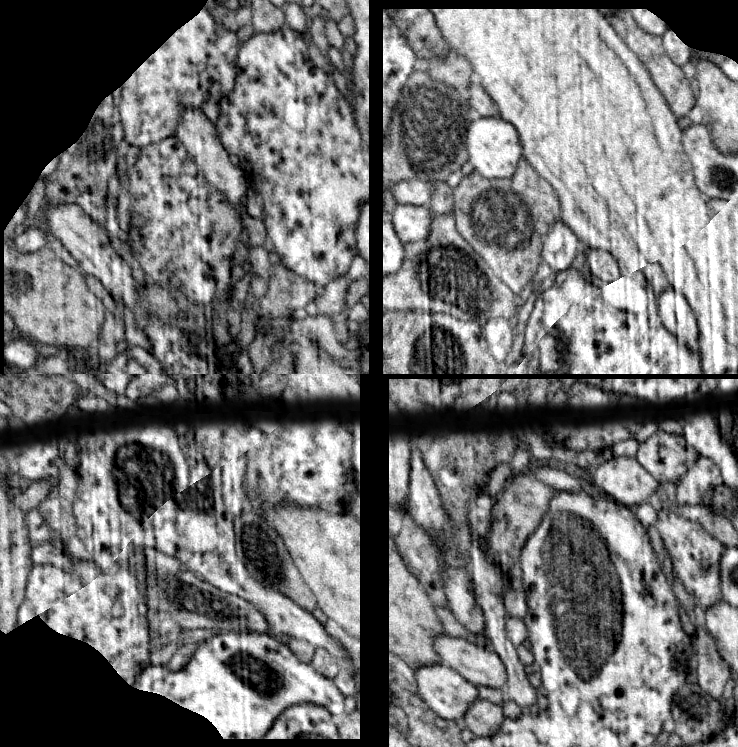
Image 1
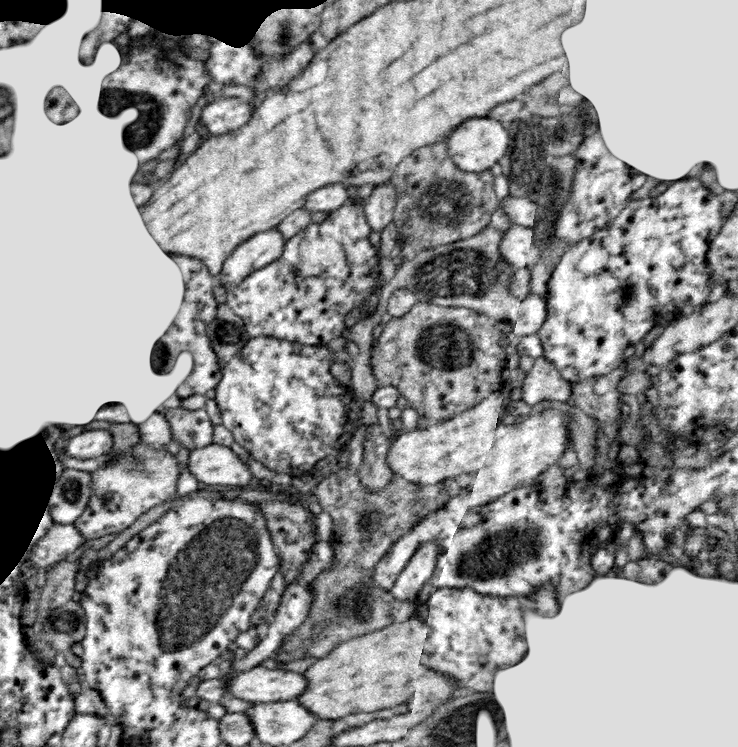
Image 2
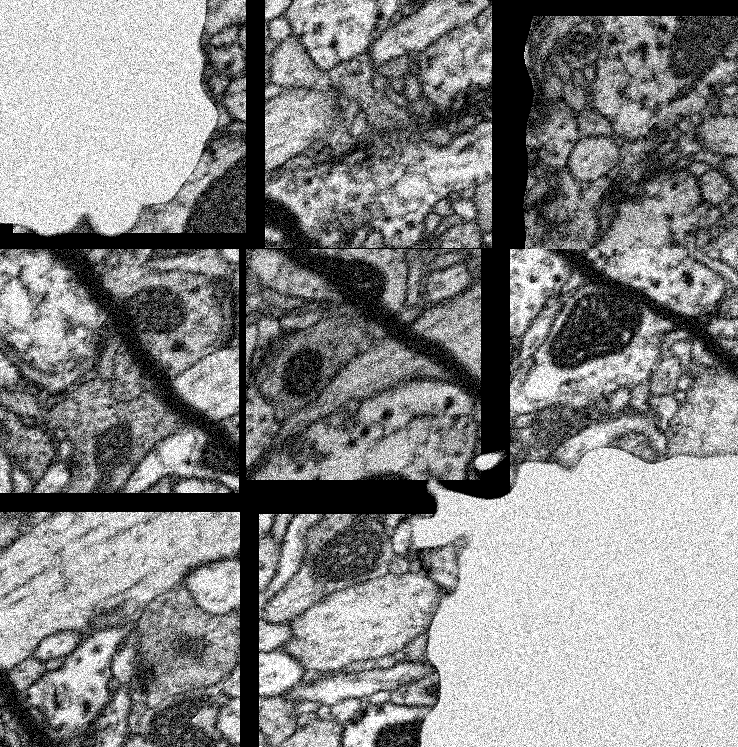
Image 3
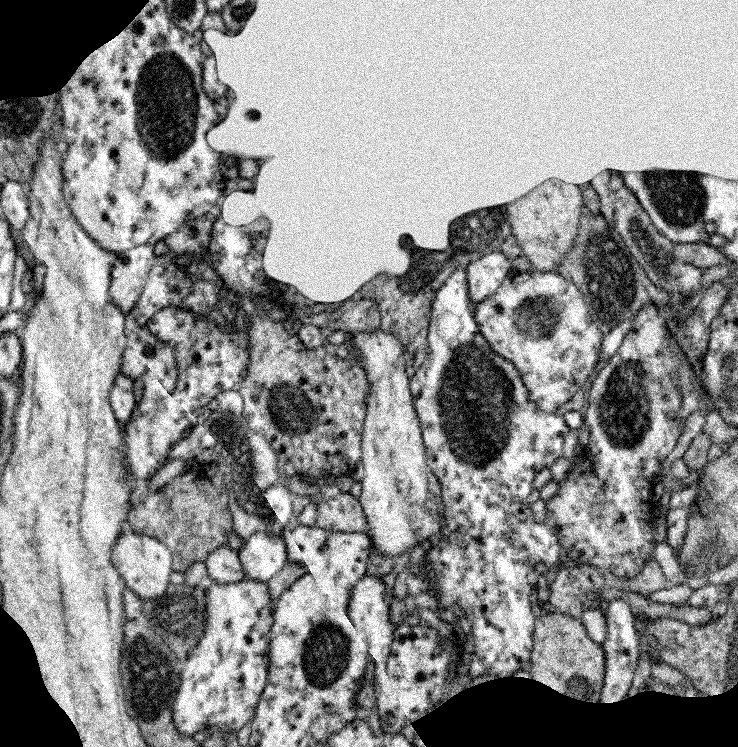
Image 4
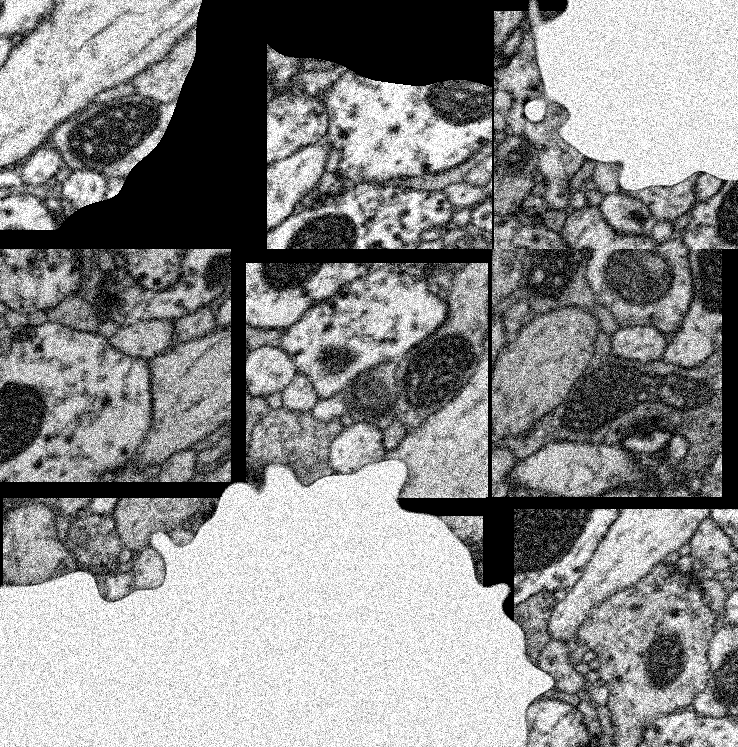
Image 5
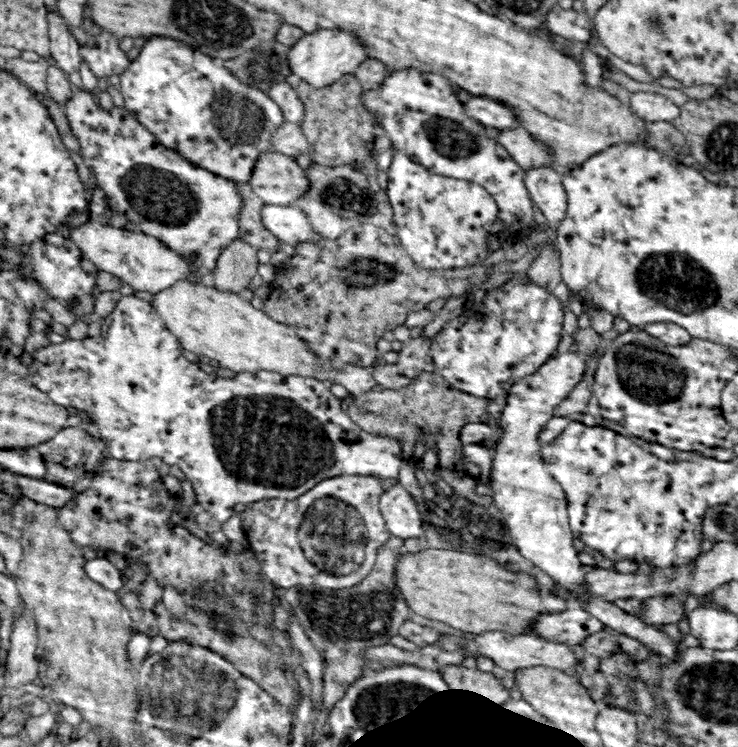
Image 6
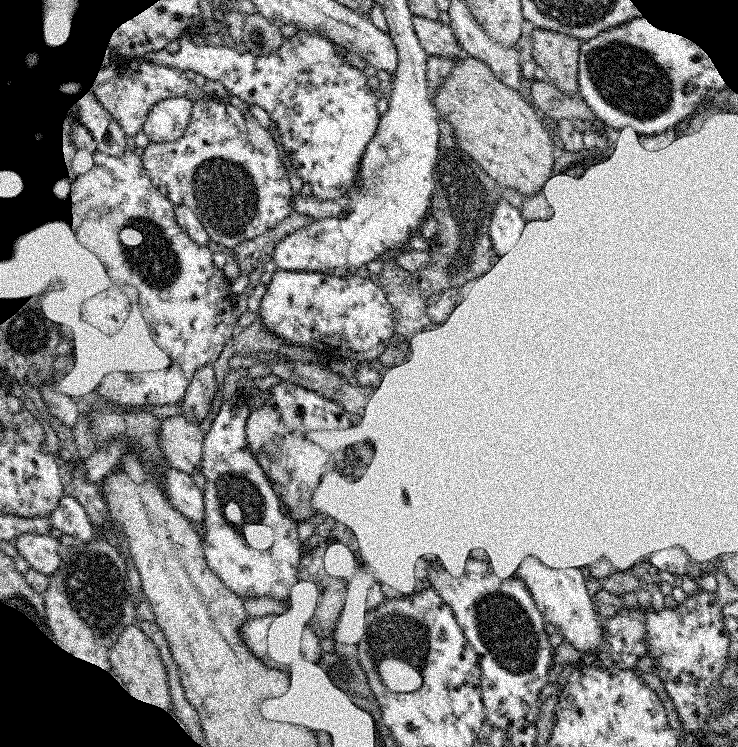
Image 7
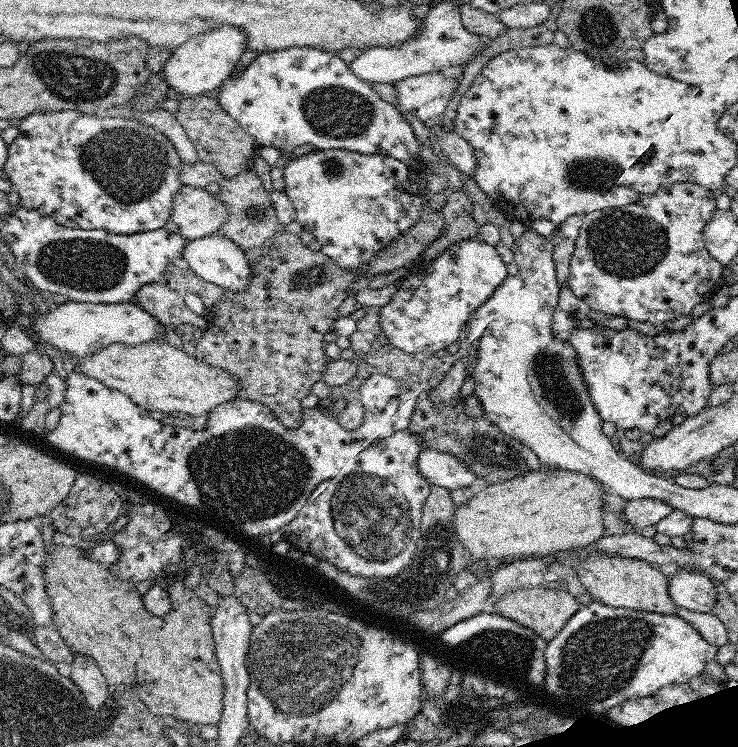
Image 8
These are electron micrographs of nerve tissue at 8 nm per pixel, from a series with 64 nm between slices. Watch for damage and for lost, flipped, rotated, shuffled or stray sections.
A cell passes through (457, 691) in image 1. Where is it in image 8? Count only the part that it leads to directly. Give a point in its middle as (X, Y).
(641, 513)

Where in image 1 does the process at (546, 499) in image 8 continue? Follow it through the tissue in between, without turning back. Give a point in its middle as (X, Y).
(354, 589)

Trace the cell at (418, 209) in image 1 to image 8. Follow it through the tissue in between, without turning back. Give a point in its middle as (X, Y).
(196, 214)

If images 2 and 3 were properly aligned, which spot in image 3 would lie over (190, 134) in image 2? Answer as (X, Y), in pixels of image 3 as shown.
(414, 303)

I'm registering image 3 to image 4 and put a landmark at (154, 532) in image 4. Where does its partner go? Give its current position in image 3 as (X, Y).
(190, 607)

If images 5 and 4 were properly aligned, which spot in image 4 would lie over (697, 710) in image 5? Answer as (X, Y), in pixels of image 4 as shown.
(230, 392)

